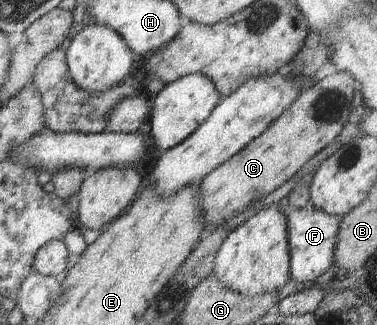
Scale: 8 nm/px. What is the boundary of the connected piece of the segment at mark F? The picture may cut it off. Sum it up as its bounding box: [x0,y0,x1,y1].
[286,209,341,282]

